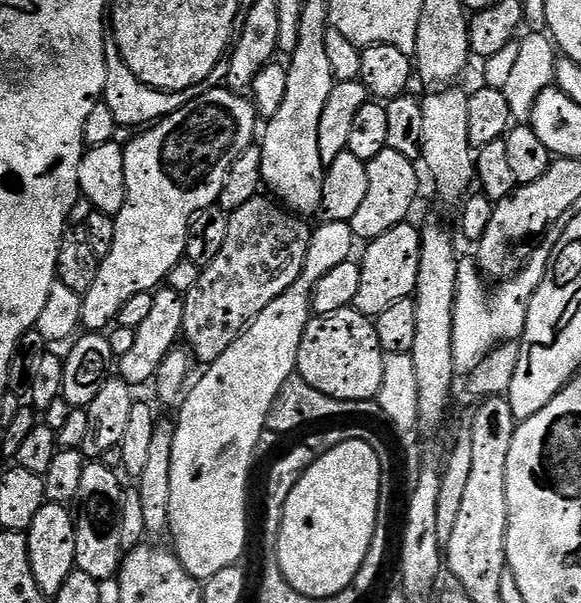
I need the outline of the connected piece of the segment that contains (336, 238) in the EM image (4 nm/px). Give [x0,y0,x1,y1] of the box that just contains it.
[168,222,357,581]

